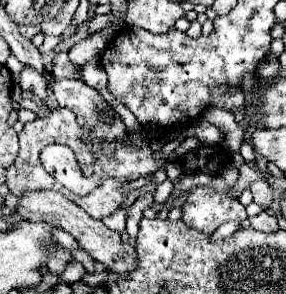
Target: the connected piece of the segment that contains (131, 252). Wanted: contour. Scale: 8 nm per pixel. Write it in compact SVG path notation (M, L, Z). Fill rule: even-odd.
M48 189L24 193L22 197L18 197L16 213L20 213L22 219L26 219L26 221L44 221L44 219L54 221L58 227L68 231L78 241L82 251L86 251L94 261L104 263L106 269L112 269L112 271L118 271L118 273L126 275L136 265L136 257L138 257L136 249L130 243L122 243L120 233L114 233L114 231L106 229L106 225L102 221L92 219L86 211L82 211L76 203L66 199L62 193L48 191Z

